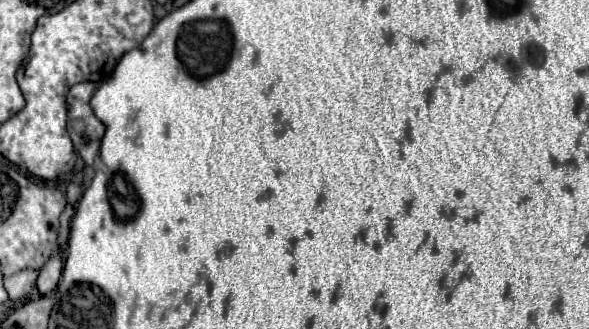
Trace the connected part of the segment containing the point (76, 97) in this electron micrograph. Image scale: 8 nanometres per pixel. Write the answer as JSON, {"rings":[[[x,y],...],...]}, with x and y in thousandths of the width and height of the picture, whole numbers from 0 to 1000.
{"rings":[[[132,252],[119,271],[112,313],[115,313],[115,410],[129,447],[129,459],[139,471],[146,502],[156,502],[166,453],[170,453],[170,422],[177,410],[177,374],[163,362],[156,325],[153,325],[153,295],[166,252]]]}

